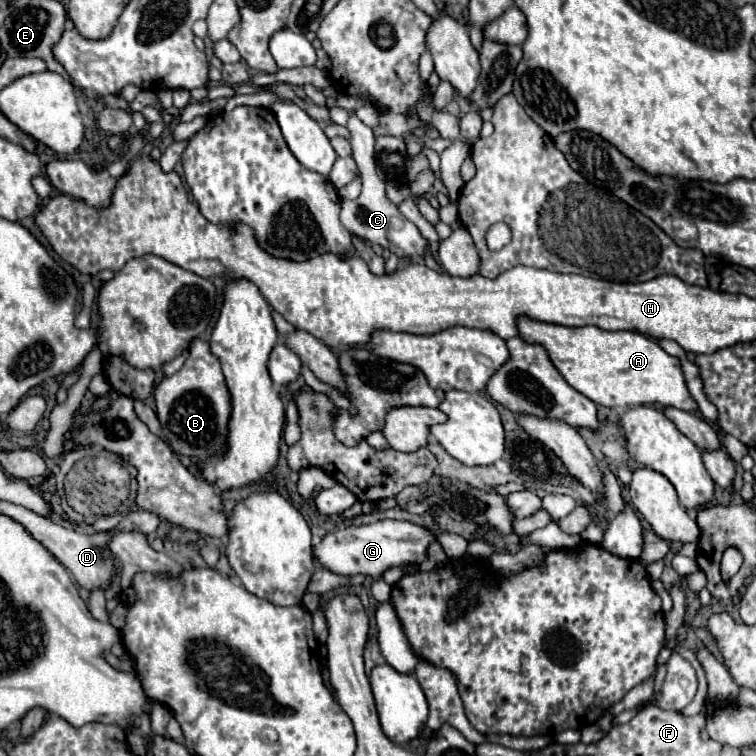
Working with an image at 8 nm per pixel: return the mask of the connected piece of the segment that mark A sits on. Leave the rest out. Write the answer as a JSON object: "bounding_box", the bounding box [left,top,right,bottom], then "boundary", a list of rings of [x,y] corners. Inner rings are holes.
{"bounding_box":[518,318,698,414],"boundary":[[[520,318],[518,330],[526,342],[542,344],[566,382],[600,406],[632,408],[662,404],[692,414],[698,410],[698,402],[690,396],[686,386],[680,360],[666,354],[656,340],[648,340],[648,336],[640,332],[608,332],[598,326],[568,328],[530,318]]]}

